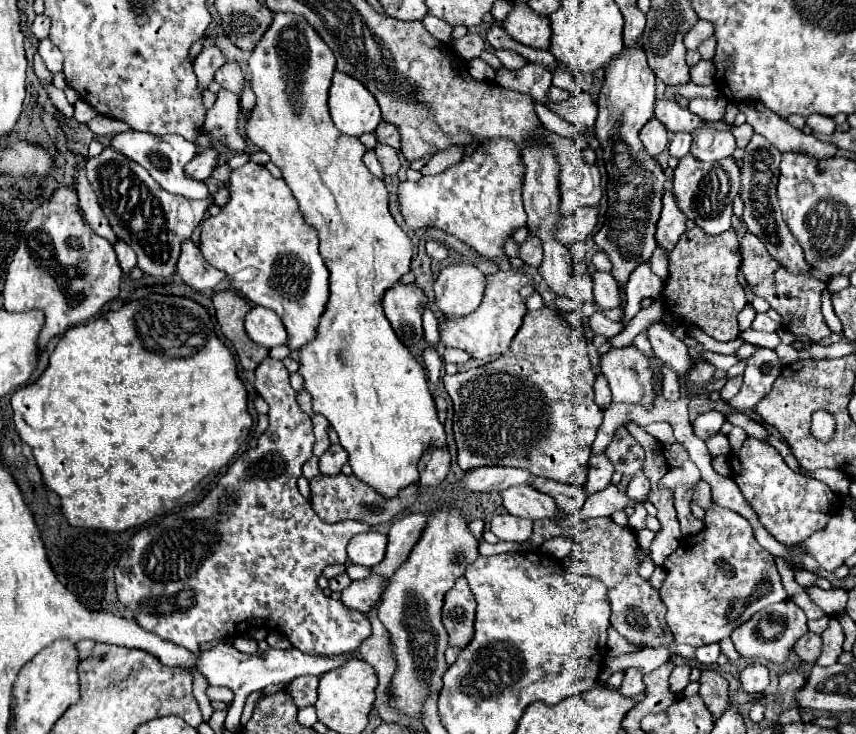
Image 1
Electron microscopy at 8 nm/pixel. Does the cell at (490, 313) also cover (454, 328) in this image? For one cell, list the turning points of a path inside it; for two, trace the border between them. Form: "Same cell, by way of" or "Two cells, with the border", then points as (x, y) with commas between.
Same cell, by way of (472, 326)

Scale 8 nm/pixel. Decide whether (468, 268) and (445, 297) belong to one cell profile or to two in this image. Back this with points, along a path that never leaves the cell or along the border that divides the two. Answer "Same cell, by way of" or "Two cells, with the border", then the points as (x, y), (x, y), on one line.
Same cell, by way of (458, 285)

